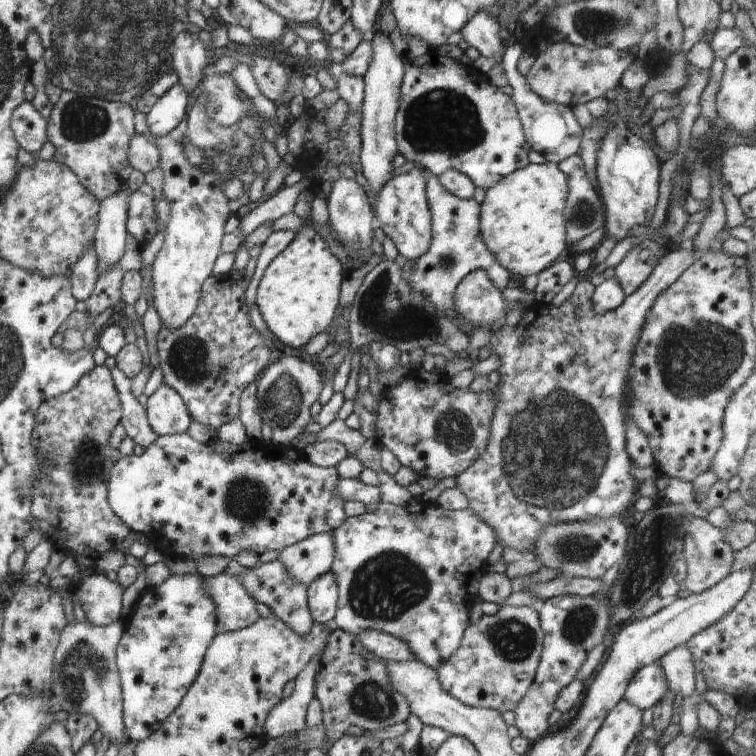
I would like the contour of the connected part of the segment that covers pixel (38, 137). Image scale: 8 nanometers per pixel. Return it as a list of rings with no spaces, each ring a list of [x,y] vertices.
[[[24,101],[14,109],[10,124],[19,148],[37,156],[44,142],[48,140],[47,122],[31,102]]]

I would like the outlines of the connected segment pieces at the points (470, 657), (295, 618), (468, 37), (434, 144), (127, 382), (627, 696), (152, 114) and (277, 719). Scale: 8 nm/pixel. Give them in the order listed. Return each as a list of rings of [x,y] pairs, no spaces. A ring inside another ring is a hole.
[[[502,605],[496,614],[482,615],[464,631],[458,650],[437,670],[444,690],[450,696],[471,707],[486,707],[499,713],[514,710],[528,692],[541,659],[543,632],[537,607]]]
[[[278,559],[260,566],[253,566],[244,574],[236,576],[246,592],[257,602],[270,607],[277,618],[292,628],[298,636],[306,636],[312,628],[313,618],[307,603],[307,588],[294,583],[291,576],[286,572],[286,567]]]
[[[480,9],[461,28],[461,36],[468,46],[473,46],[486,58],[496,58],[496,65],[501,63],[503,55],[499,35],[499,24],[496,18],[488,14],[487,9]]]
[[[447,50],[431,51],[410,61],[404,59],[404,76],[401,82],[401,97],[396,113],[396,142],[398,153],[408,162],[420,164],[433,175],[454,169],[465,174],[484,190],[489,189],[502,177],[525,167],[530,146],[525,139],[523,126],[513,98],[492,86],[489,80],[482,80],[468,72],[460,60],[448,56]]]
[[[117,366],[111,370],[111,375],[122,407],[121,423],[127,436],[144,448],[150,446],[157,439],[157,434],[150,426],[146,409],[130,391],[131,380]]]
[[[660,662],[640,667],[628,684],[623,699],[641,711],[656,706],[668,690],[666,675]]]
[[[180,83],[167,90],[147,112],[146,122],[151,134],[161,137],[174,130],[187,115],[189,101],[190,96]]]
[[[316,653],[298,673],[292,695],[282,699],[270,710],[265,720],[265,737],[275,739],[288,733],[300,733],[307,728],[307,706],[315,697],[315,676],[321,666],[322,653]]]

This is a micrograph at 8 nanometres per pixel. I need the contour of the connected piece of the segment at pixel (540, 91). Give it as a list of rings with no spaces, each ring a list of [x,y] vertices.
[[[564,40],[547,42],[546,48],[536,54],[534,64],[525,77],[527,85],[544,101],[573,107],[605,97],[608,90],[620,86],[620,77],[634,58],[628,51],[619,51],[610,45],[587,49]]]

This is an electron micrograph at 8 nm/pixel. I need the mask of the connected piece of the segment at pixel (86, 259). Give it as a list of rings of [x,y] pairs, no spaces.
[[[93,242],[91,246],[85,250],[85,253],[78,259],[78,262],[73,266],[73,271],[70,276],[71,279],[71,293],[74,295],[76,301],[87,300],[94,290],[99,274],[97,272],[97,258],[95,250],[93,249]]]

